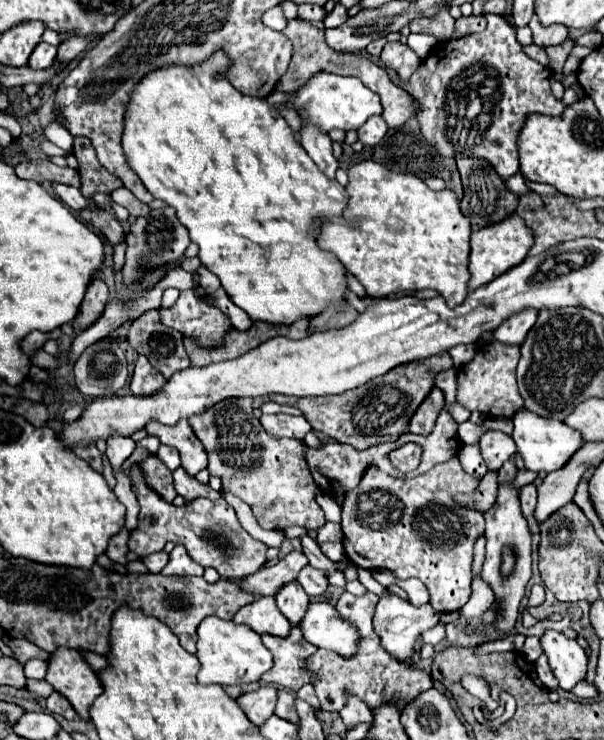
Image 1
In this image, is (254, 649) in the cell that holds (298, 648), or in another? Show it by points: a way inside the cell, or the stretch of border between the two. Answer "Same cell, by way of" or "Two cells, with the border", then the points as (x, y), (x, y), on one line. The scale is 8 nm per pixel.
Two cells, with the border (261, 682), (262, 675), (264, 673), (267, 673), (273, 667), (272, 652), (264, 645), (264, 642), (262, 641), (262, 636)

